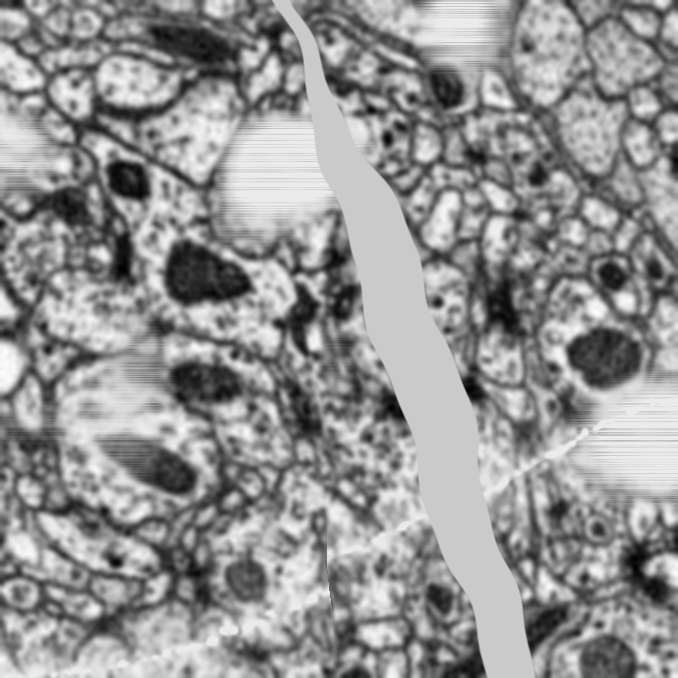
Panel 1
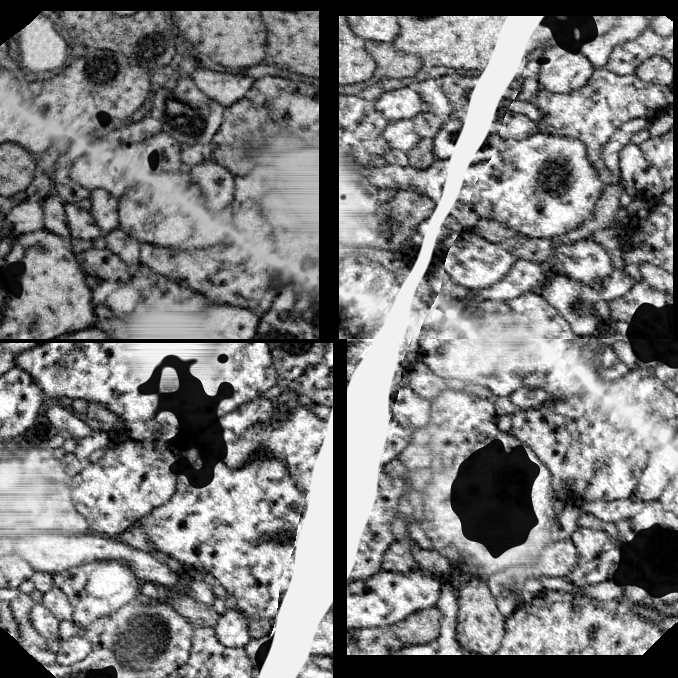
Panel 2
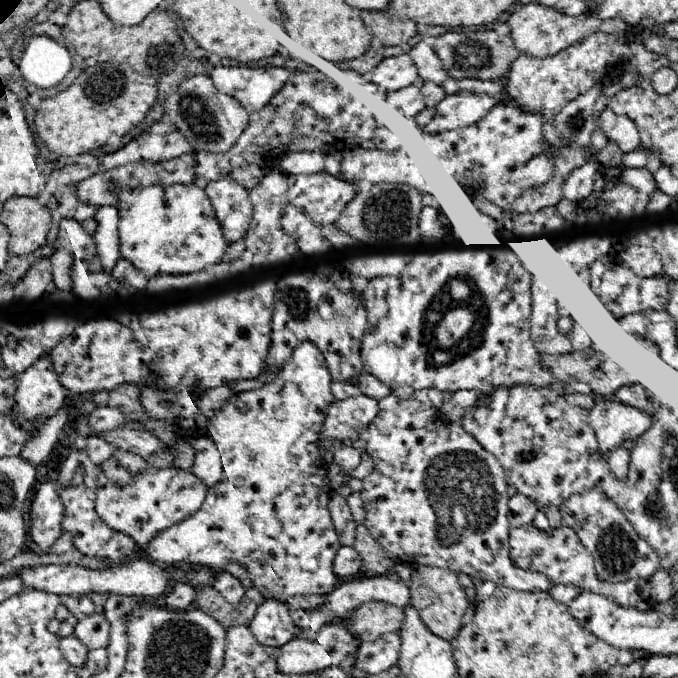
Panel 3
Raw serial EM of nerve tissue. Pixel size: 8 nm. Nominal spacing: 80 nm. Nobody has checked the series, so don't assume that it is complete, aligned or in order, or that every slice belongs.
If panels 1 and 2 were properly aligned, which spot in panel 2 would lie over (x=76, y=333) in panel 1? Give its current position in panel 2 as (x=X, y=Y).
(x=133, y=506)

